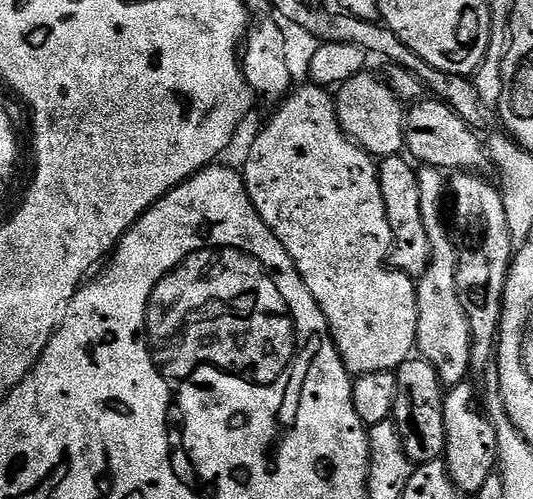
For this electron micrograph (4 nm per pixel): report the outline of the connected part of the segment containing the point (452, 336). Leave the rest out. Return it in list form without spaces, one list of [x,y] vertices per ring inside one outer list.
[[[423,167],[418,170],[421,217],[425,219],[425,235],[429,235],[431,262],[418,278],[417,291],[417,353],[422,360],[434,366],[444,386],[459,385],[468,380],[471,372],[471,328],[461,307],[457,291],[459,255],[445,224],[445,177],[440,170]]]

